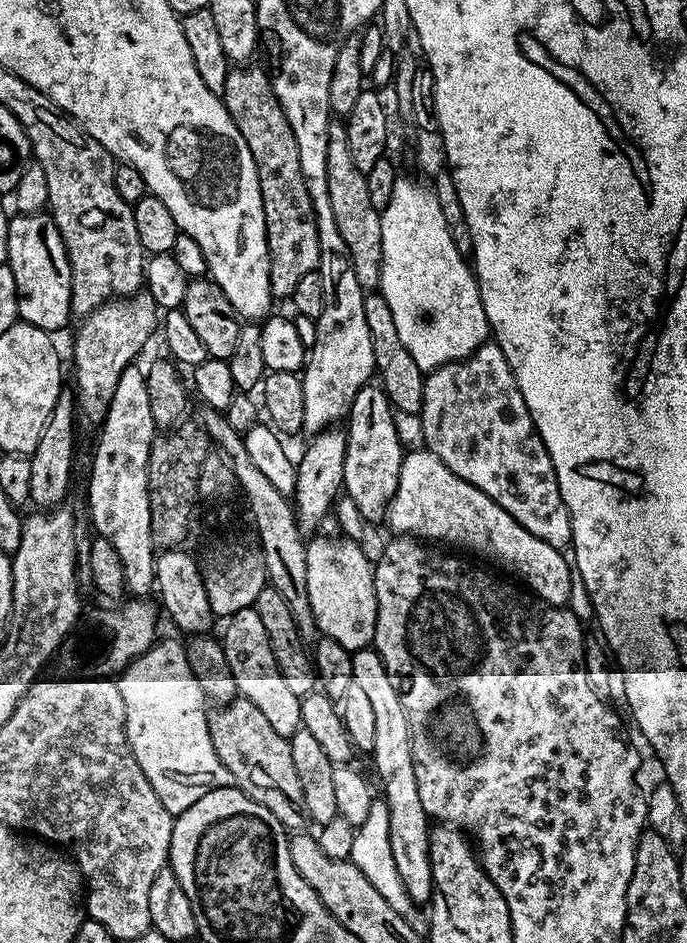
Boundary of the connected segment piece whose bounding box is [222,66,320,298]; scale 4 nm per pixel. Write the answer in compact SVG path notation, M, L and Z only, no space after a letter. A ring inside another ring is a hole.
M236 66L229 71L222 99L254 158L266 222L270 290L273 297L290 298L298 281L320 267L318 226L310 190L306 190L302 165L298 163L298 142L294 142L294 130L290 130L290 122L286 122L286 114L274 94L271 75L265 69L263 72L248 67L252 66Z

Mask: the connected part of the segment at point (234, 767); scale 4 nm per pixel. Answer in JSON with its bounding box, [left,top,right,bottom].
[208,698,310,829]

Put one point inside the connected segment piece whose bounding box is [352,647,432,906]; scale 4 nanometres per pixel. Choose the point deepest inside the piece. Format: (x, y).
(392, 756)

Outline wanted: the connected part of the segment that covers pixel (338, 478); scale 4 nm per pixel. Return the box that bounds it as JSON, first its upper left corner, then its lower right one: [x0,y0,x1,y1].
[294,426,347,533]

